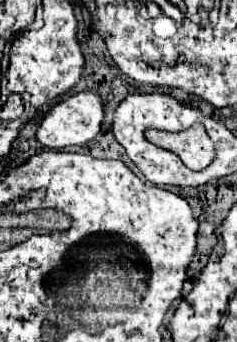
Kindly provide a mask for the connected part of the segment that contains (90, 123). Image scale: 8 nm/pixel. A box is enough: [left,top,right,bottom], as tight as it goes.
[35,92,103,148]

